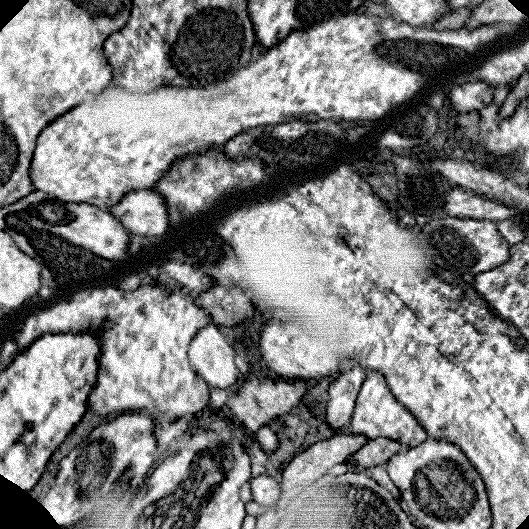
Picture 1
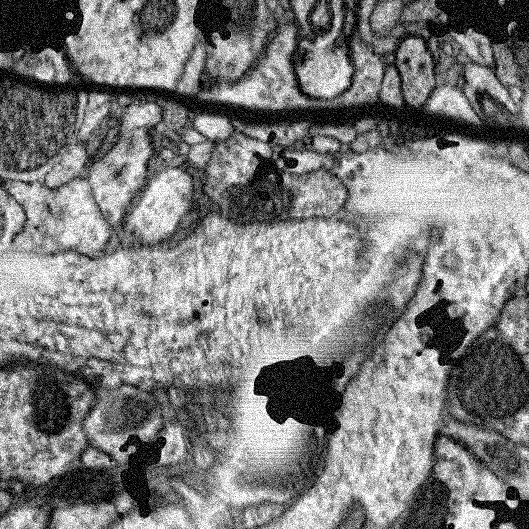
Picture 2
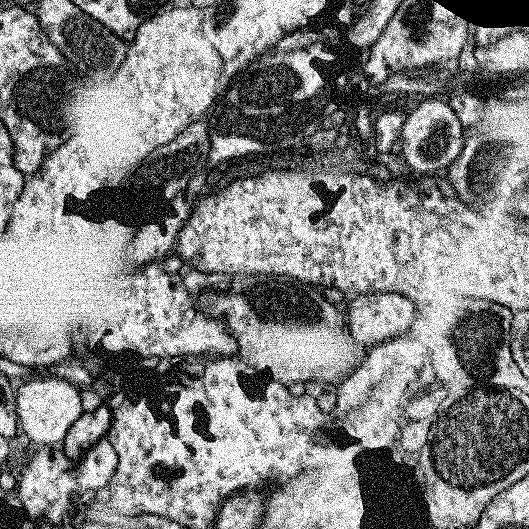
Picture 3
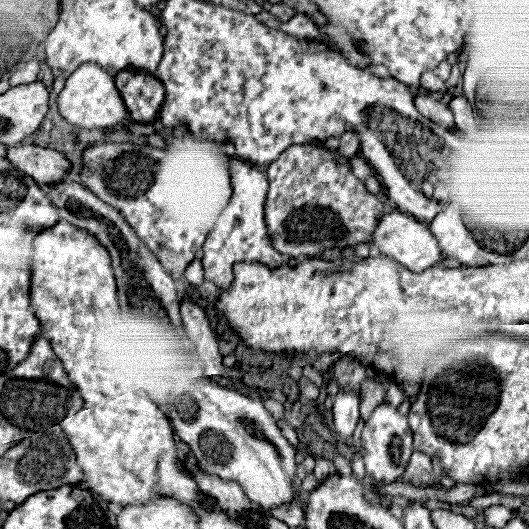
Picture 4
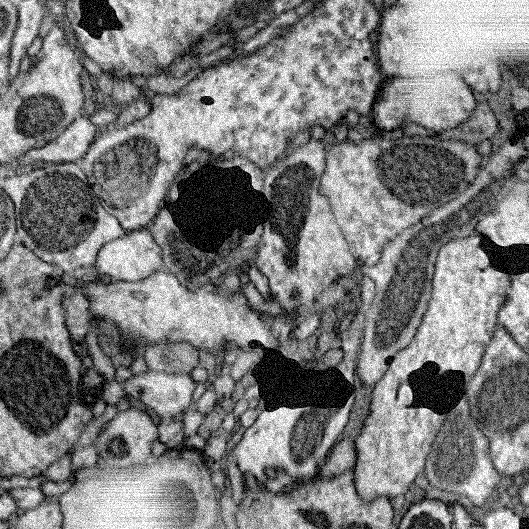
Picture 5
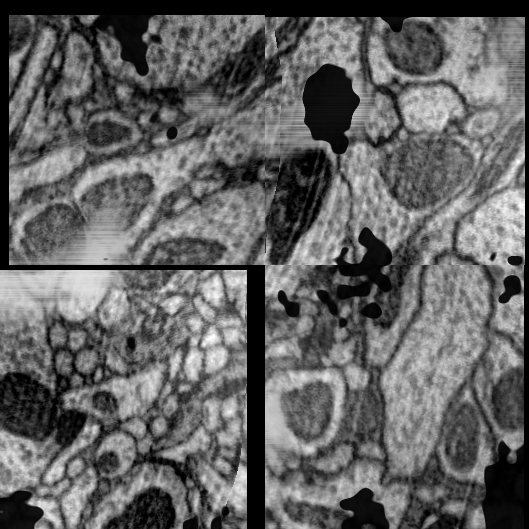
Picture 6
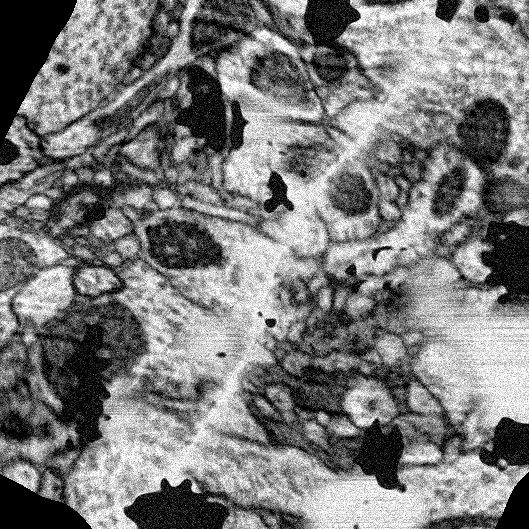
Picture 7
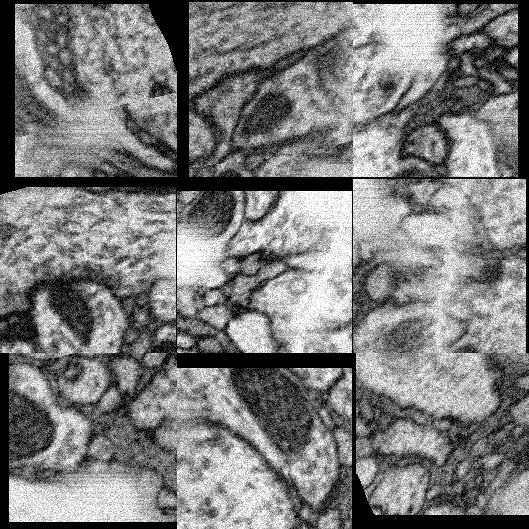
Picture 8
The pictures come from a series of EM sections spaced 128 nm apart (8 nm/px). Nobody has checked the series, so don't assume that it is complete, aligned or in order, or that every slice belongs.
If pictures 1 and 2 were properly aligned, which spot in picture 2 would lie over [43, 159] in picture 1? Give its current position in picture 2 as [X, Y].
[528, 175]

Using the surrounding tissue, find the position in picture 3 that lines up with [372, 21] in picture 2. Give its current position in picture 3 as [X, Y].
[110, 524]

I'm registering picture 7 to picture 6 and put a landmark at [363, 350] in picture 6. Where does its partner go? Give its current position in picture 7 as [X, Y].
[294, 420]

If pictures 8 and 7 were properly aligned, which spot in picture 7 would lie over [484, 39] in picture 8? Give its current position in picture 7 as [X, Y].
[86, 200]

